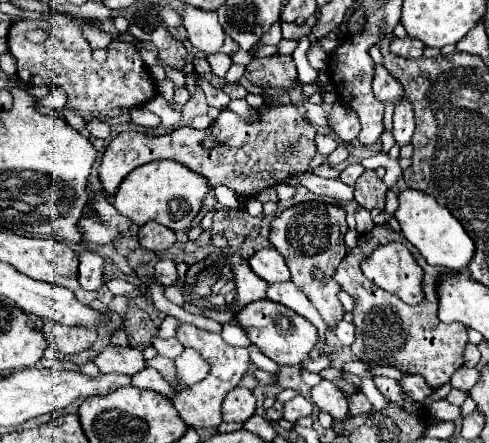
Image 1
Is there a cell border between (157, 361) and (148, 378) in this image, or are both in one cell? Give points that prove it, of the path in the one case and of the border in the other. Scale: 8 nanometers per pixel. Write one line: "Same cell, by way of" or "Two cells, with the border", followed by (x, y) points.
Two cells, with the border (147, 367), (155, 368), (169, 383), (174, 384)

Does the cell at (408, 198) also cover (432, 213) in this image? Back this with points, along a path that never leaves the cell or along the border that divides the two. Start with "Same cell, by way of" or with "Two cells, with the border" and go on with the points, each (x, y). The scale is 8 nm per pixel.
Same cell, by way of (432, 209)

